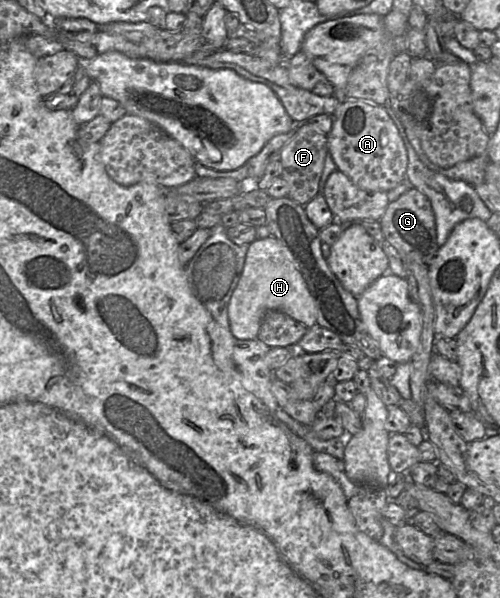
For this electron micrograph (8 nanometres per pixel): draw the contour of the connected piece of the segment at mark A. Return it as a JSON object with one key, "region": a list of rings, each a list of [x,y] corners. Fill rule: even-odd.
{"region":[[[346,100],[333,114],[332,129],[328,134],[328,152],[337,170],[343,172],[357,187],[370,191],[387,192],[406,179],[407,151],[404,141],[386,108],[365,100]]]}

